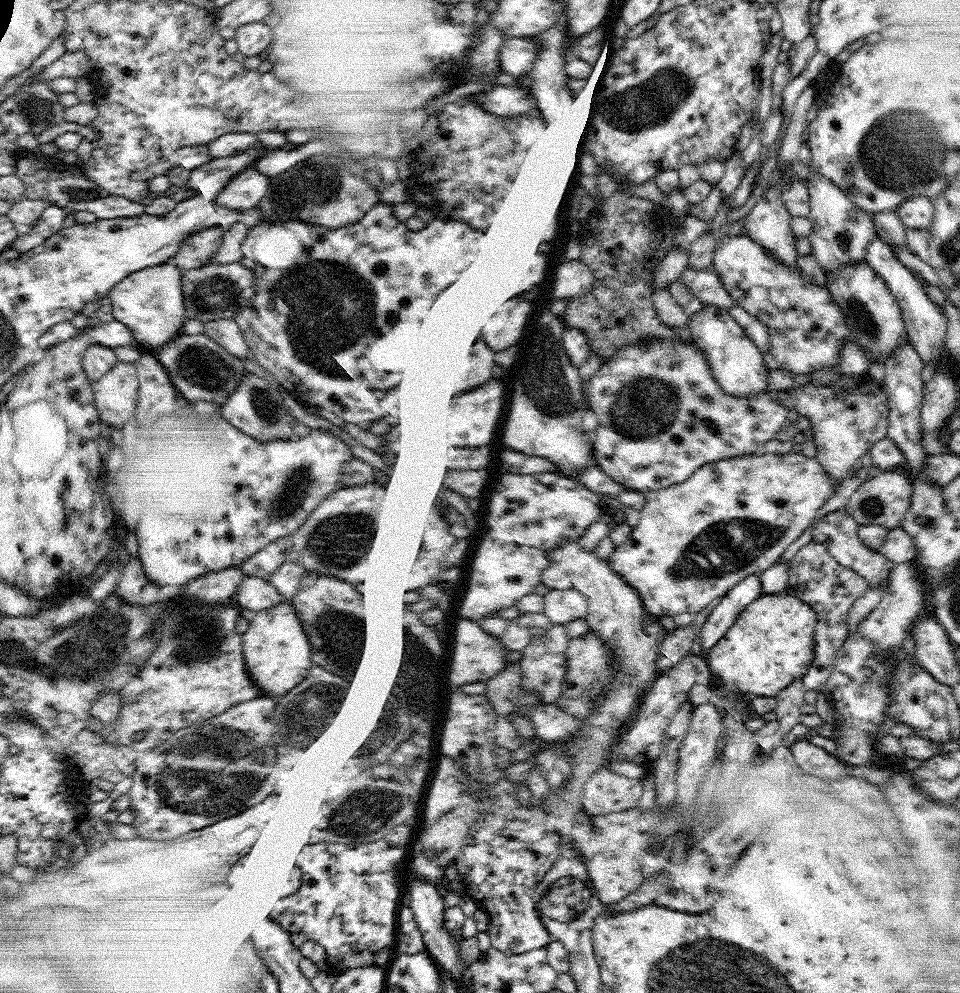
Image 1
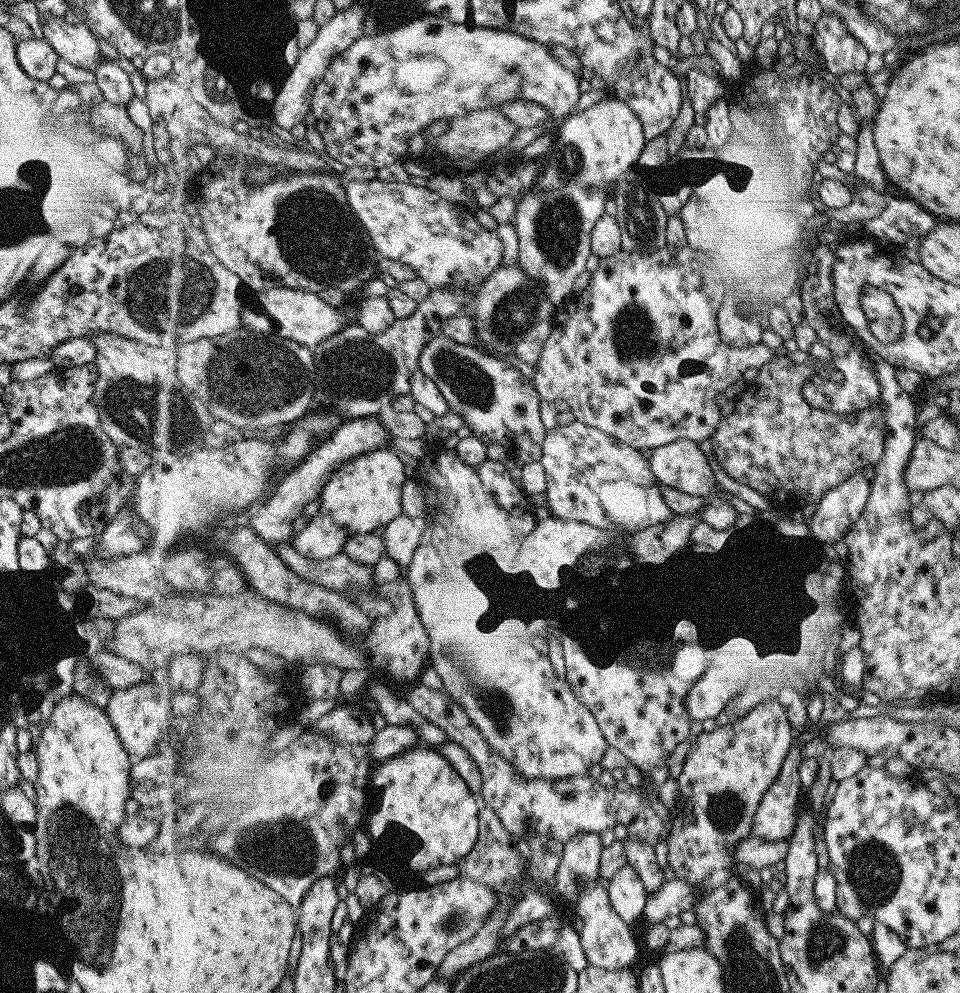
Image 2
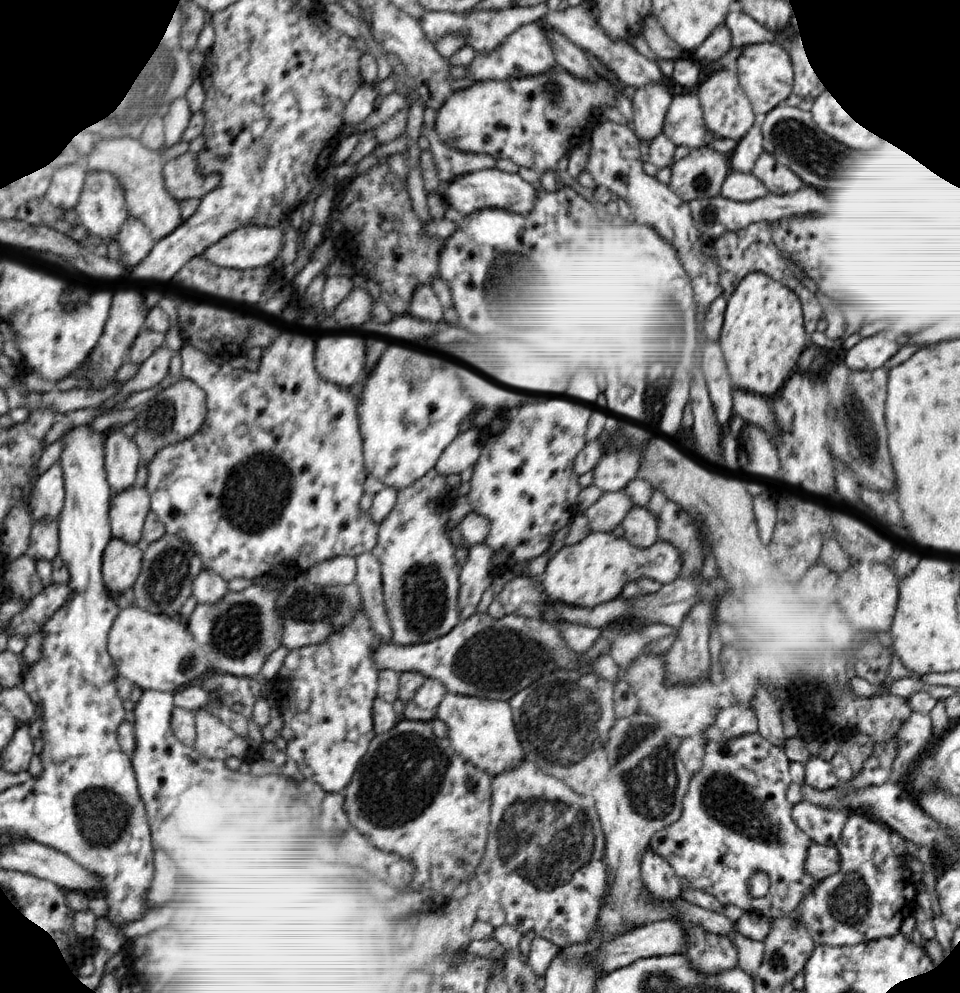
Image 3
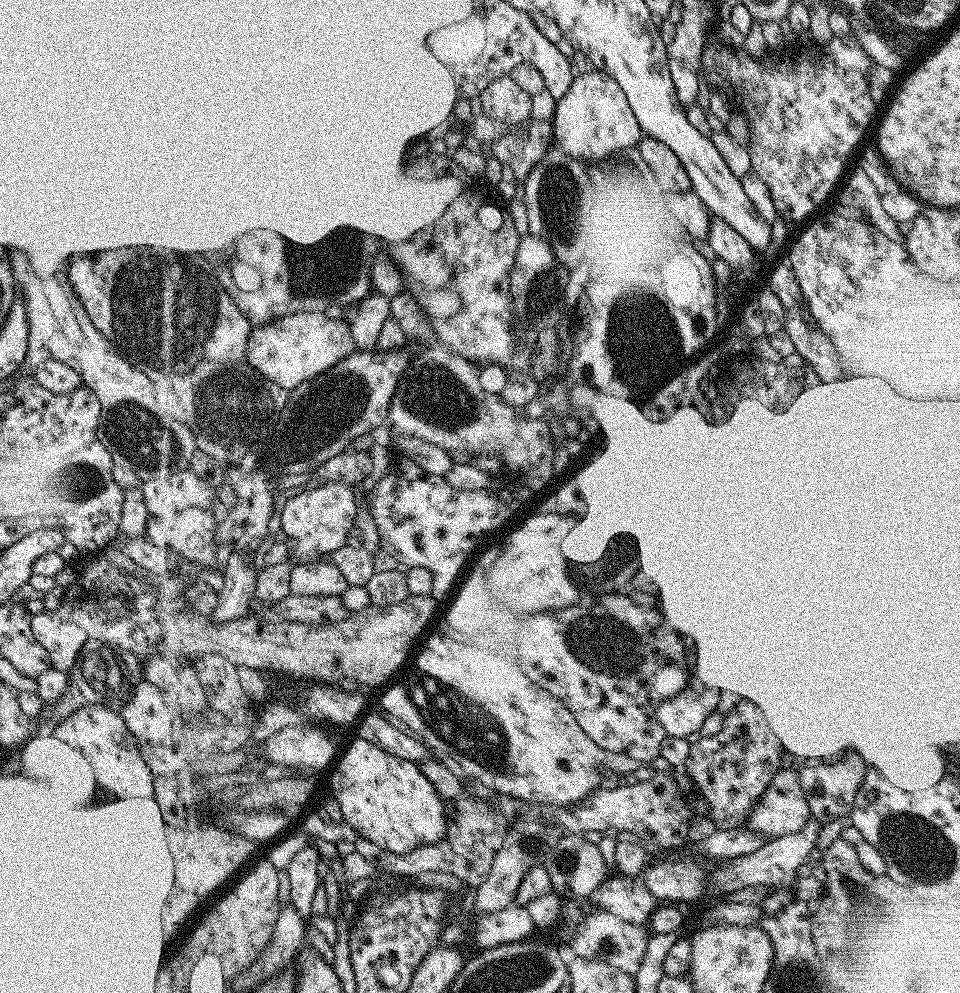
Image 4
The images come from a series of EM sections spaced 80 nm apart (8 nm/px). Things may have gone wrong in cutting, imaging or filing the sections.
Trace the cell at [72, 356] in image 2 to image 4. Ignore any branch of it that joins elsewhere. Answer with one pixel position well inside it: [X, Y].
[57, 378]

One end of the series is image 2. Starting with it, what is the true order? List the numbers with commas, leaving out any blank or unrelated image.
2, 3, 4, 1

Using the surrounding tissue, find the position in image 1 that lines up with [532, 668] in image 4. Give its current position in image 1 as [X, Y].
[670, 475]

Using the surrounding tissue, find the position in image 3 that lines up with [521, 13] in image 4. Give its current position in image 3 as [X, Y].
[141, 774]

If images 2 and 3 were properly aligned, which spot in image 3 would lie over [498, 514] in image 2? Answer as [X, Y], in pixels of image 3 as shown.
[524, 448]

